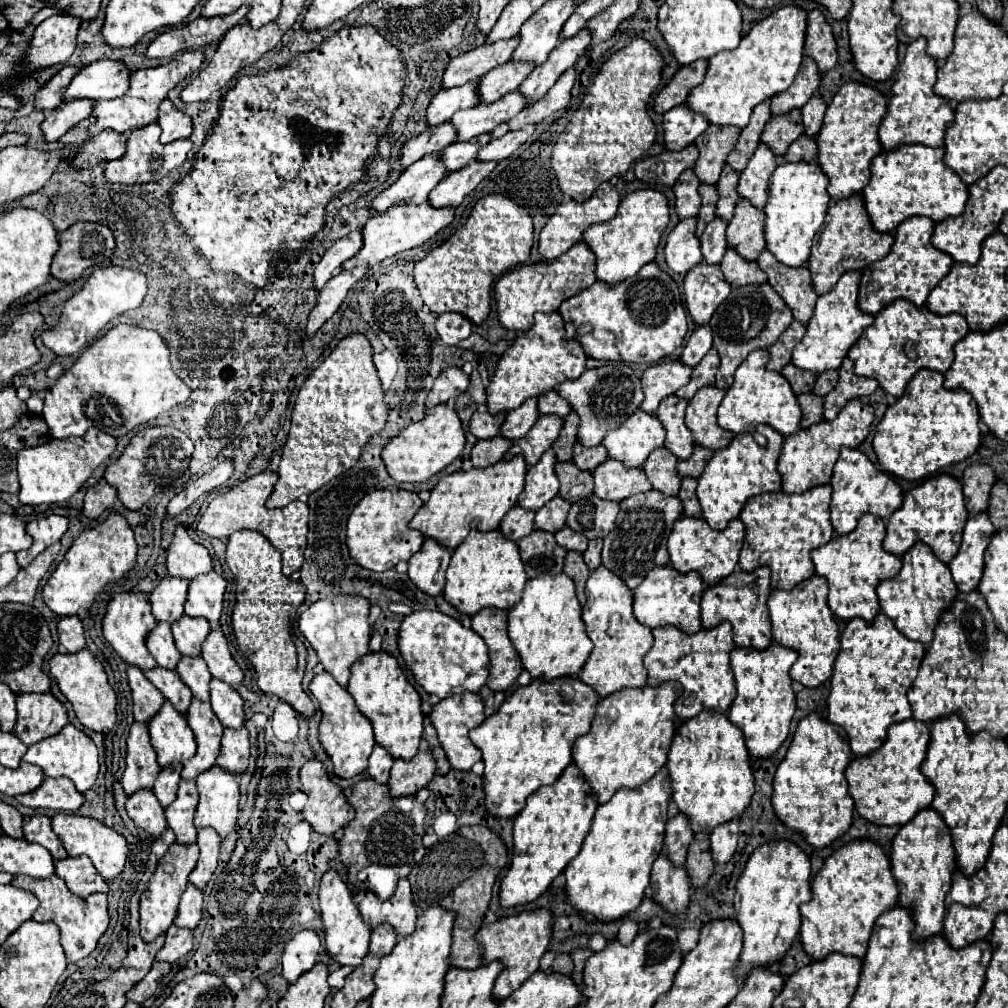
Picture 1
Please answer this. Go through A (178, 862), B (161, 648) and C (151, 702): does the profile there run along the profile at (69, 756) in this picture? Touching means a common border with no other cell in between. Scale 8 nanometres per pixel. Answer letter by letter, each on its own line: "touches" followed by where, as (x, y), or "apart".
A: apart
B: apart
C: apart

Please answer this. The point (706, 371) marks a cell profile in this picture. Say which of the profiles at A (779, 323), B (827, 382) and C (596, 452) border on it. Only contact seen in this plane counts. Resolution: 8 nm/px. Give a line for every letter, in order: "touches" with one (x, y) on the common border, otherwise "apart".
A: touches (719, 362)
B: apart
C: apart

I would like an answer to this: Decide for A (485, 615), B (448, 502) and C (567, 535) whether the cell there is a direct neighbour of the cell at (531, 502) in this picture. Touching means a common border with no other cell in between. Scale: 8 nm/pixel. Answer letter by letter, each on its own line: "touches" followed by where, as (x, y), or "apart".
A: apart
B: touches (524, 484)
C: apart

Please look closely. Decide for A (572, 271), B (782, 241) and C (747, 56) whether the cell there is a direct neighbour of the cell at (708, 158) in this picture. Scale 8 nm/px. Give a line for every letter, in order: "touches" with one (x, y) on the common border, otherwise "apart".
A: apart
B: apart
C: touches (726, 124)

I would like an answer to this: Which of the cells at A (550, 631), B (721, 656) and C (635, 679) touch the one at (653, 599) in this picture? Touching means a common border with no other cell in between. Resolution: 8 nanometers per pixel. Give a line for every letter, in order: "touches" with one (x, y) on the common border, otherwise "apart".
A: apart
B: touches (677, 627)
C: touches (634, 614)

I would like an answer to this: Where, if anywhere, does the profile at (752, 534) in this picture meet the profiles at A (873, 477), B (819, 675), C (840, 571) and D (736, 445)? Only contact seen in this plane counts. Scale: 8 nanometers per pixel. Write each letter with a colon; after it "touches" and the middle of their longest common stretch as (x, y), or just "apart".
A: touches (829, 509)
B: touches (794, 586)
C: touches (818, 547)
D: touches (757, 495)

